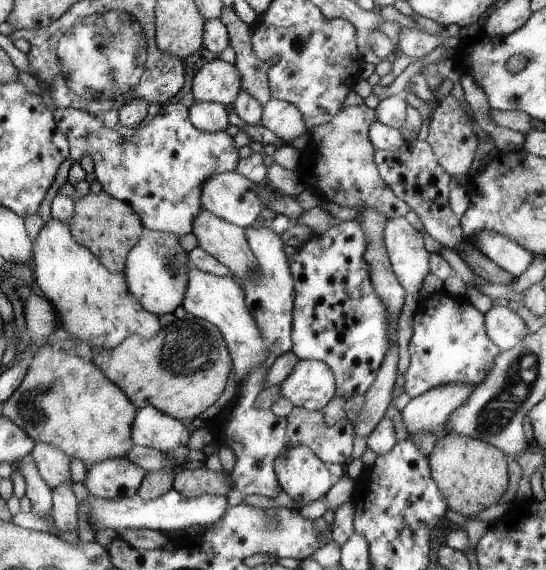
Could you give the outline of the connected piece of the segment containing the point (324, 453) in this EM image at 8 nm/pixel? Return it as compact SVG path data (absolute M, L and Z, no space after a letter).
M294 406L288 415L287 433L289 436L289 447L307 446L311 448L321 461L329 465L347 465L351 459L354 441L354 425L347 417L338 419L335 425L327 425L325 413L320 410L308 410L304 407Z

